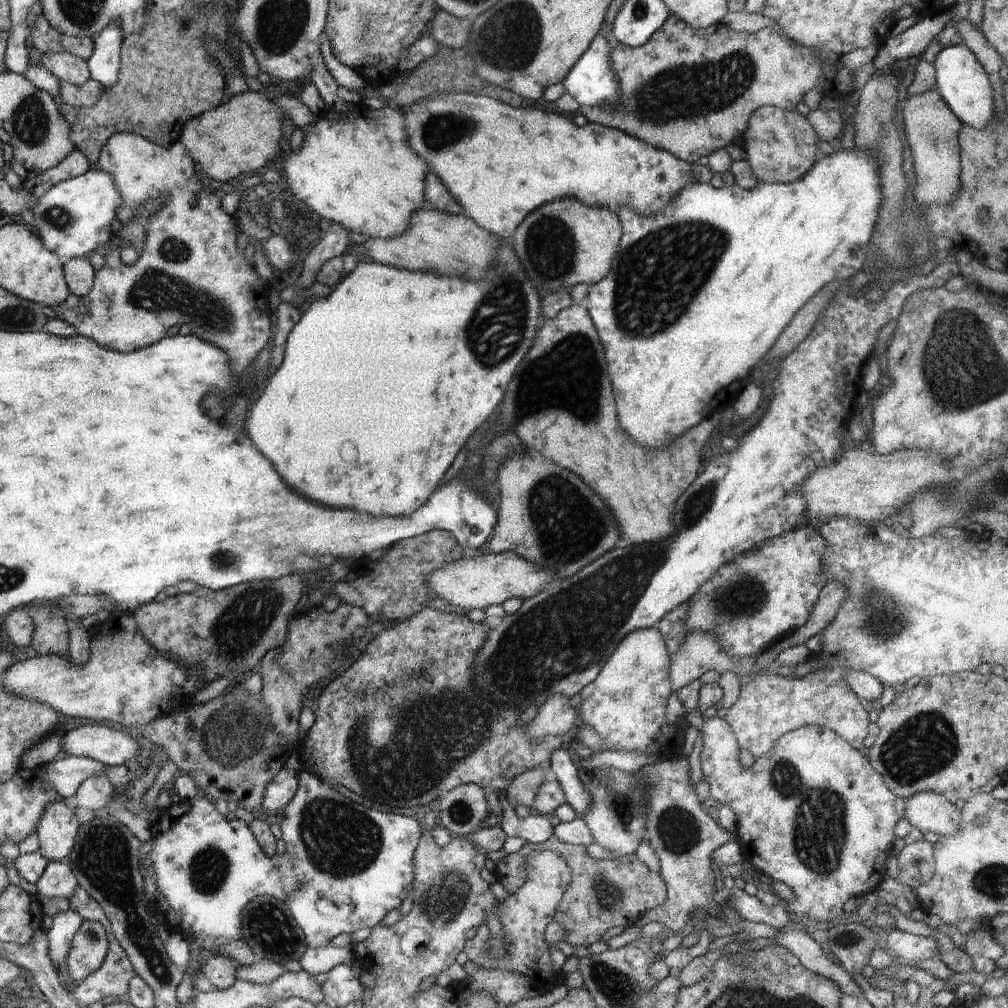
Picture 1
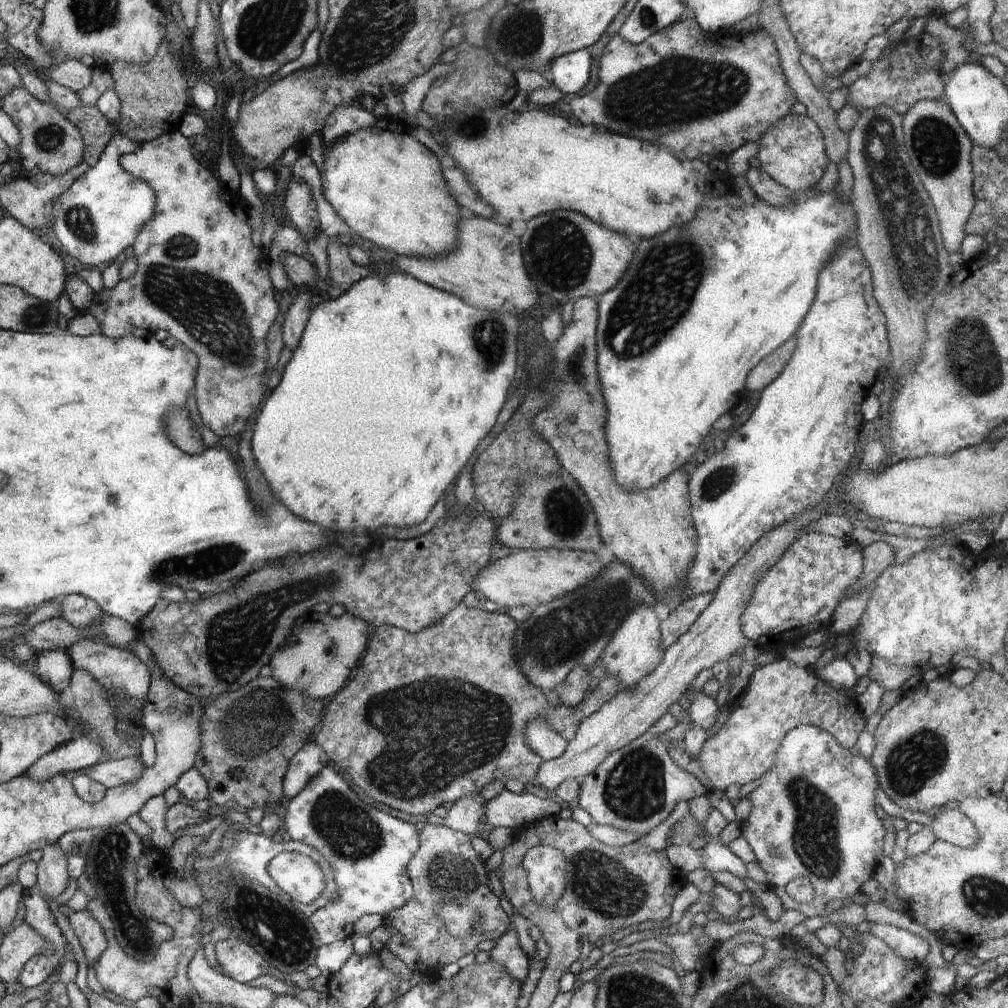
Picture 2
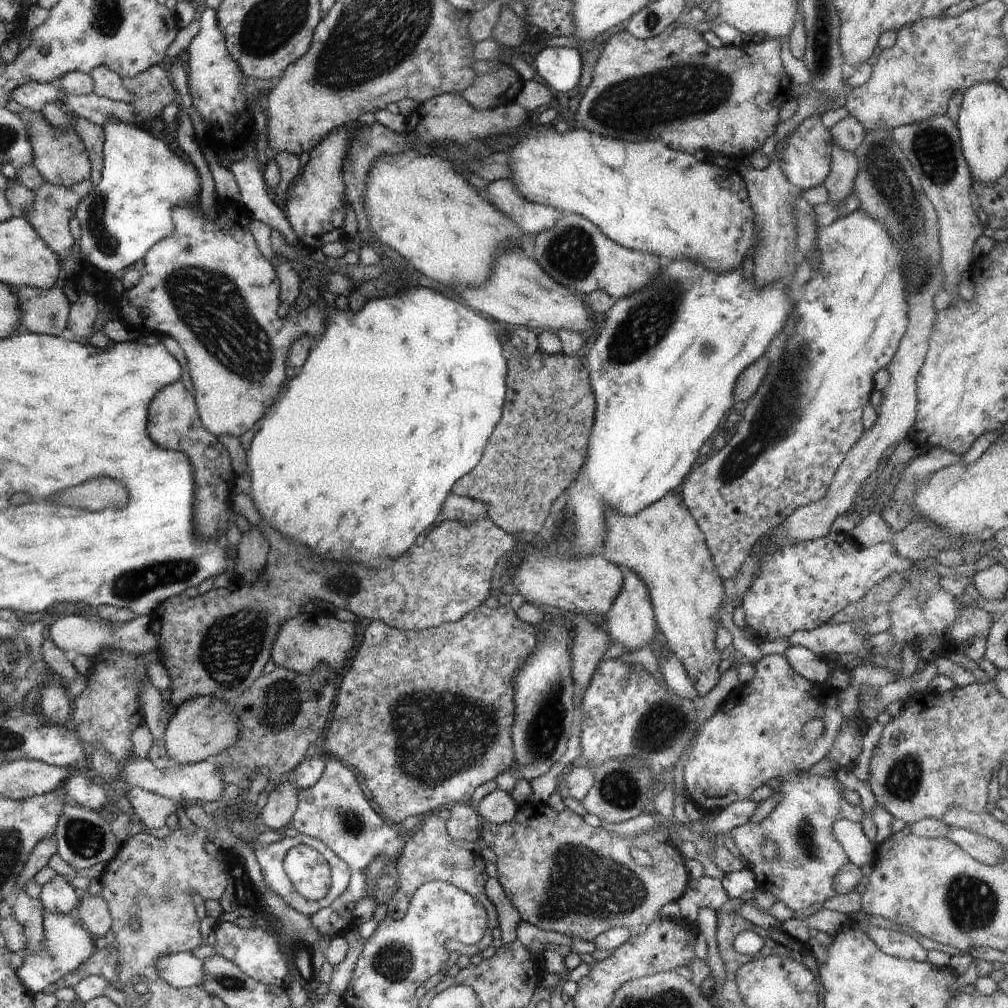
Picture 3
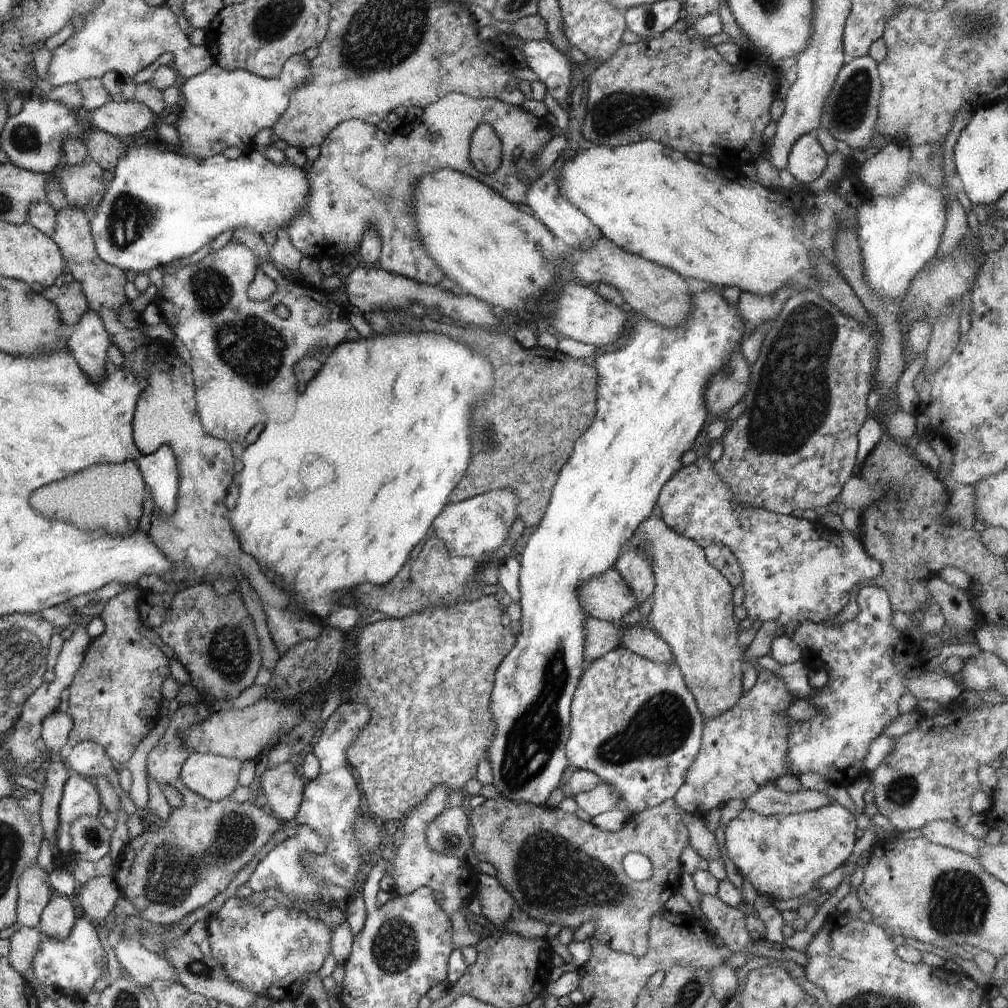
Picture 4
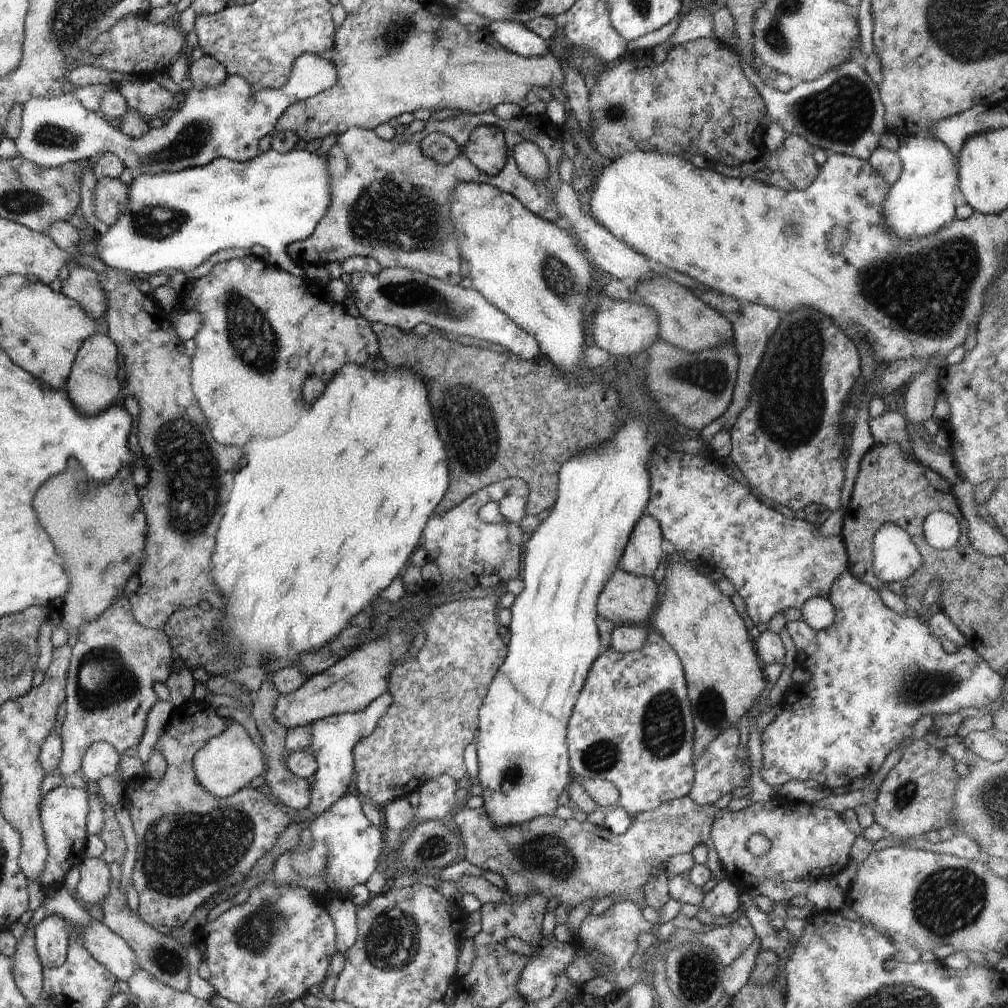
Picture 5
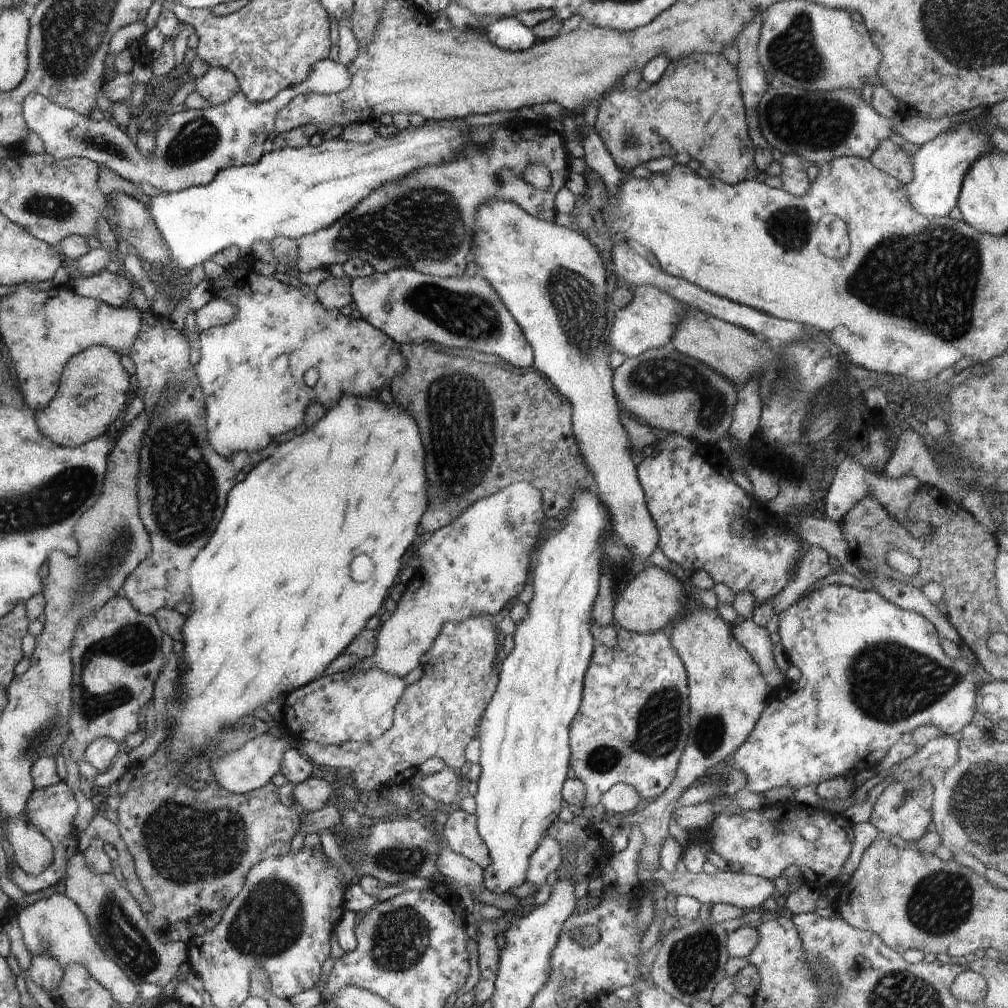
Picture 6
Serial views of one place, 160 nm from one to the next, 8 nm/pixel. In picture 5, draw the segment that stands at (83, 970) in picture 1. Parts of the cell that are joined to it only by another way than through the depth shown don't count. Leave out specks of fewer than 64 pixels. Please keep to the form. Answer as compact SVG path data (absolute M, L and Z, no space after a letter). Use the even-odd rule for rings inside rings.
M86 857L77 867L80 880L76 898L81 904L100 904L109 891L111 874L109 863L102 857Z

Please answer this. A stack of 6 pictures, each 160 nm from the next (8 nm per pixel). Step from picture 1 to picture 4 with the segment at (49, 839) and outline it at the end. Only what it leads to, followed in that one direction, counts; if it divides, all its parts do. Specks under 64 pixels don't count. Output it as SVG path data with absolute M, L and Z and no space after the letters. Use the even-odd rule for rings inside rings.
M53 895L41 914L39 931L48 938L65 939L76 922L74 906L67 896Z

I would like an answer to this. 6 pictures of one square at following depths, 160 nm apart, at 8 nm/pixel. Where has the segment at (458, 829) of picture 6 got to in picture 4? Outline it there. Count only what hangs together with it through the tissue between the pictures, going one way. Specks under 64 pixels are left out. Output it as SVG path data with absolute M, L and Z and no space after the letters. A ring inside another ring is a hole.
M496 797L493 799L486 799L483 805L474 807L472 814L469 818L469 826L472 834L472 850L474 851L474 857L480 862L490 862L497 870L497 879L499 883L512 895L516 904L528 914L529 918L533 921L548 922L548 924L560 924L562 928L575 928L577 929L584 922L589 920L596 920L596 930L593 936L596 937L601 943L609 946L618 952L633 954L635 957L641 957L646 954L649 947L649 924L652 922L652 918L655 912L664 909L664 904L668 898L672 895L672 892L679 890L680 875L680 854L682 850L689 844L689 832L687 831L683 812L681 808L676 804L676 801L672 798L666 802L660 803L658 806L644 809L639 813L635 813L628 818L627 823L622 830L611 833L601 828L598 828L591 822L583 821L574 813L565 813L558 808L552 808L547 805L536 806L530 803L513 803L503 799L502 797ZM638 848L650 848L650 860L653 864L652 878L645 881L635 881L625 875L624 869L621 866L621 860L628 854L628 852L636 853Z

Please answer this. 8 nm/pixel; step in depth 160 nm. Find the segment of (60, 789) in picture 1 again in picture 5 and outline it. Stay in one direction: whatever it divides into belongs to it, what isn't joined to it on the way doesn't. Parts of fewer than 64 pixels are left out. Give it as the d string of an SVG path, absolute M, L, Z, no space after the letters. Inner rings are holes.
M236 721L222 735L211 738L193 758L193 769L198 781L210 794L226 798L236 794L256 778L264 774L266 768L263 754L258 749L246 729Z

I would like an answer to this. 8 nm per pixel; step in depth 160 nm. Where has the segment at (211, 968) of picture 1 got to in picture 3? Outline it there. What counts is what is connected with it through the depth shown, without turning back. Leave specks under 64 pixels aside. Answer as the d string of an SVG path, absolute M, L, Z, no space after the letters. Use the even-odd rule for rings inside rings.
M226 921L215 926L214 934L216 935L214 950L217 955L227 958L244 974L266 986L288 990L294 980L290 974L286 956L280 950L277 938L270 931L258 927L244 928Z

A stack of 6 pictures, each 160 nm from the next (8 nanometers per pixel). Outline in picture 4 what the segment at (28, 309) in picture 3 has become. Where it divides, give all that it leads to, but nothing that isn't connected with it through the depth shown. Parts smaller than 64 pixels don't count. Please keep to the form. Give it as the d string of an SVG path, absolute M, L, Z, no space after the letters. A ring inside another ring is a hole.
M76 279L60 287L55 285L48 287L41 295L57 306L61 321L66 326L76 325L82 315L90 310L81 284Z

